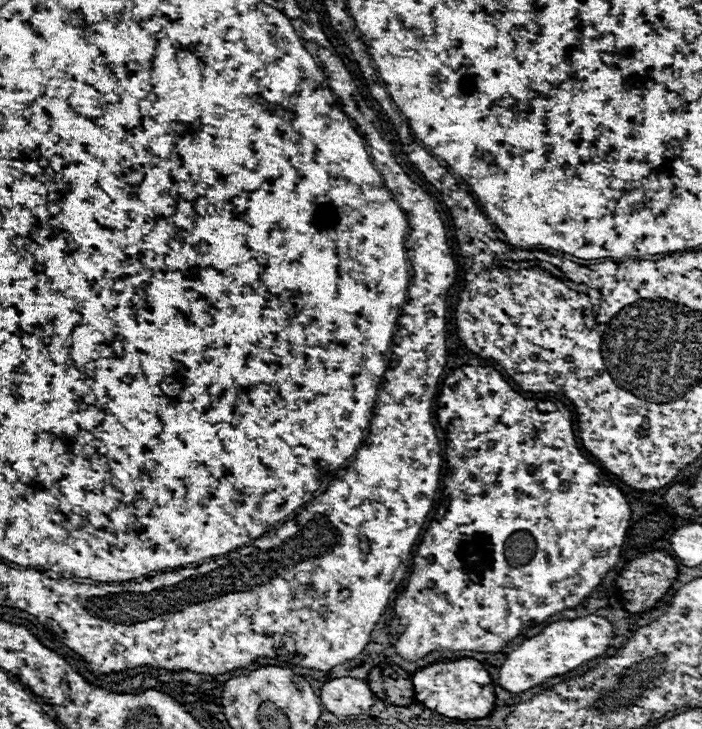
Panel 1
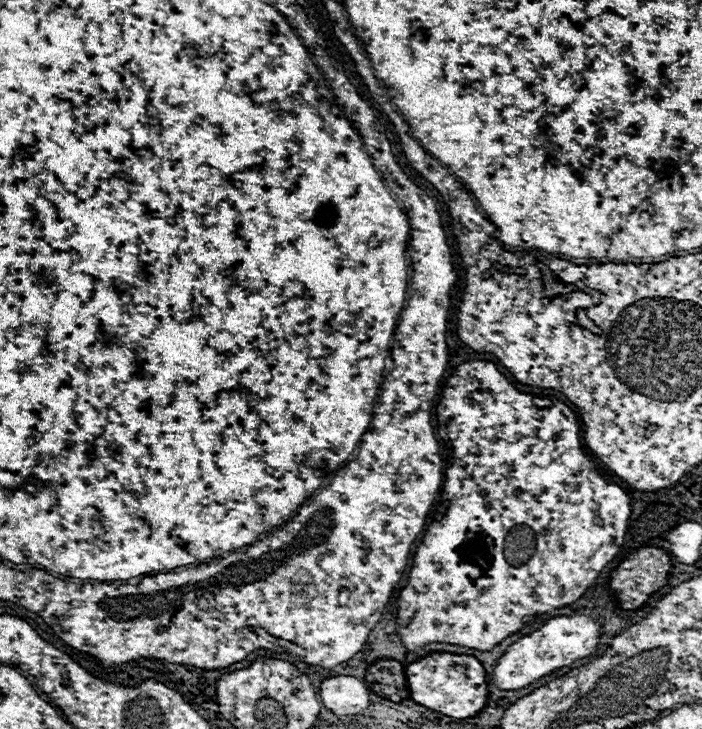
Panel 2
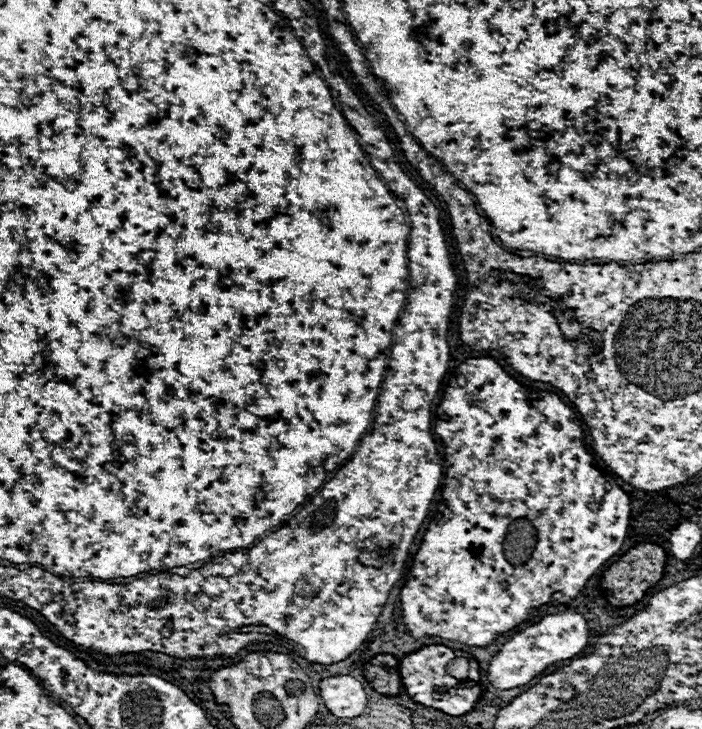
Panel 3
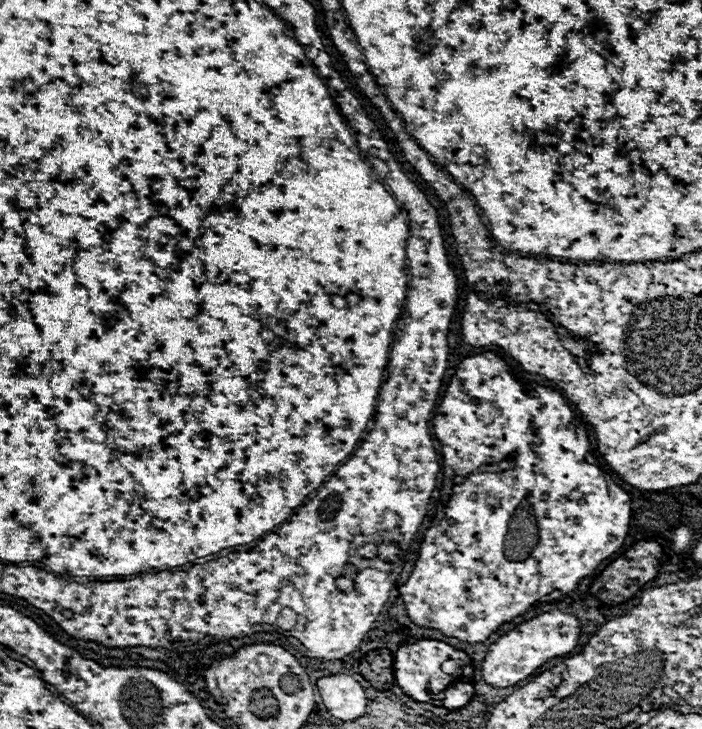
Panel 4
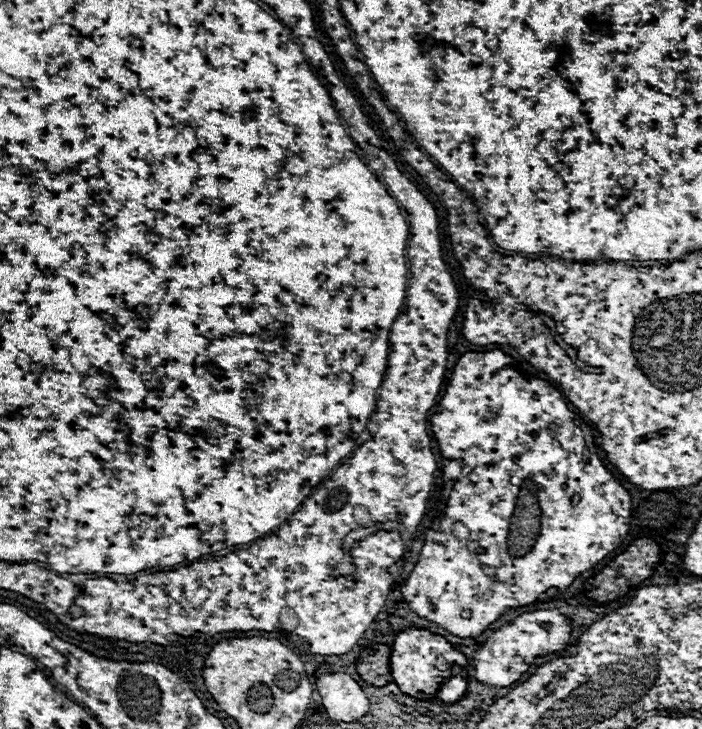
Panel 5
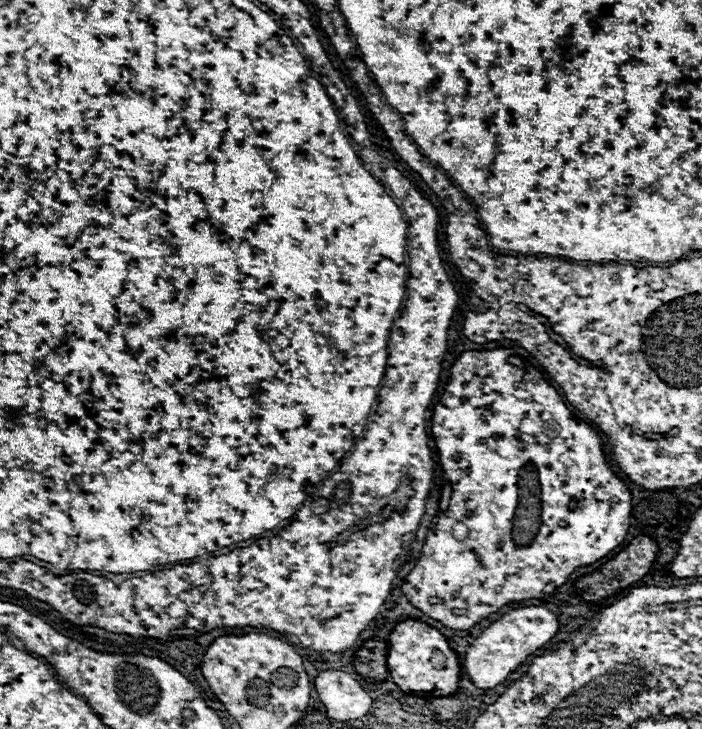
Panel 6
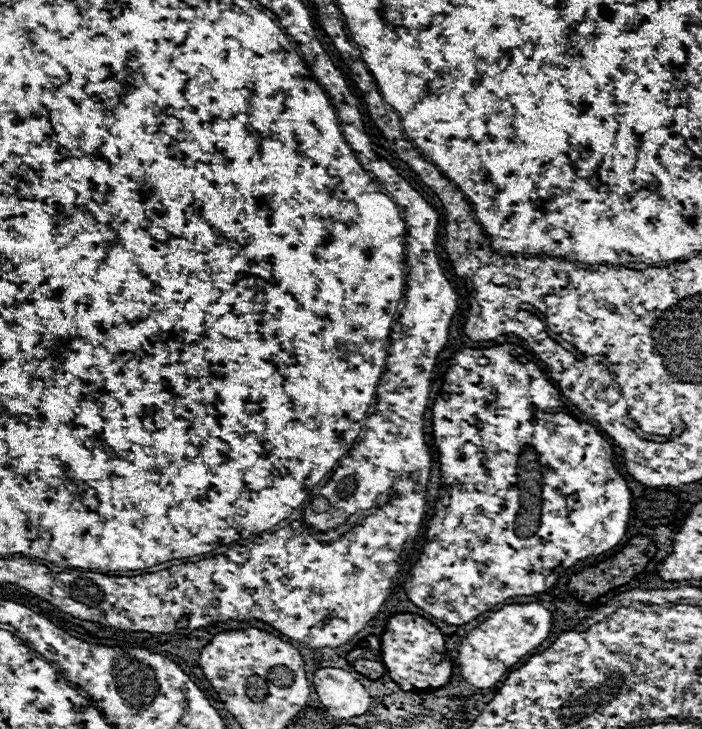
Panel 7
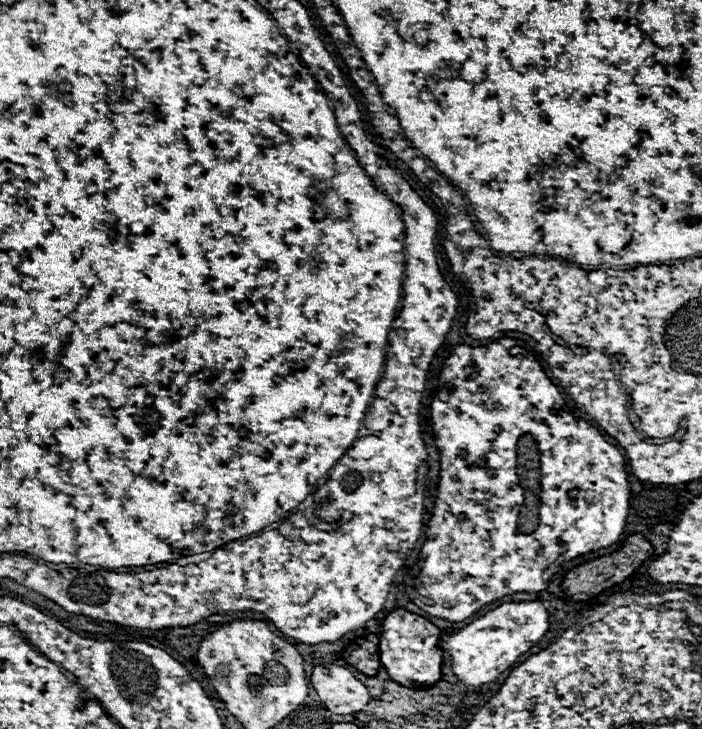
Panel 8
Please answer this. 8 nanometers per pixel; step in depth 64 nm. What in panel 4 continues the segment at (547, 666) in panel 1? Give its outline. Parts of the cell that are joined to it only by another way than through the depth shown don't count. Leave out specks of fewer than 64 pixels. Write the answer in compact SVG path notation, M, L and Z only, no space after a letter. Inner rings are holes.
M560 610L544 612L536 618L524 620L516 628L498 636L498 640L484 654L484 660L480 664L482 680L496 688L514 686L520 680L528 678L532 672L536 672L536 668L540 668L546 660L570 654L578 646L578 634L580 634L578 618L572 614L564 614Z

